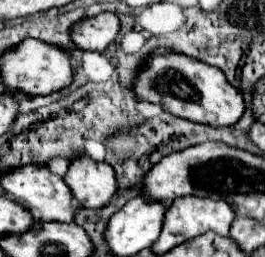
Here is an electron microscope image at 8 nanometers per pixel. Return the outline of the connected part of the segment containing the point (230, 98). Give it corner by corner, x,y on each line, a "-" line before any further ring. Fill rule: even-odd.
158,47
148,55
148,61
132,79
132,93
142,101
162,105
164,111
176,117
212,127
230,127
244,113
244,99
240,91
226,81
218,67
166,47

